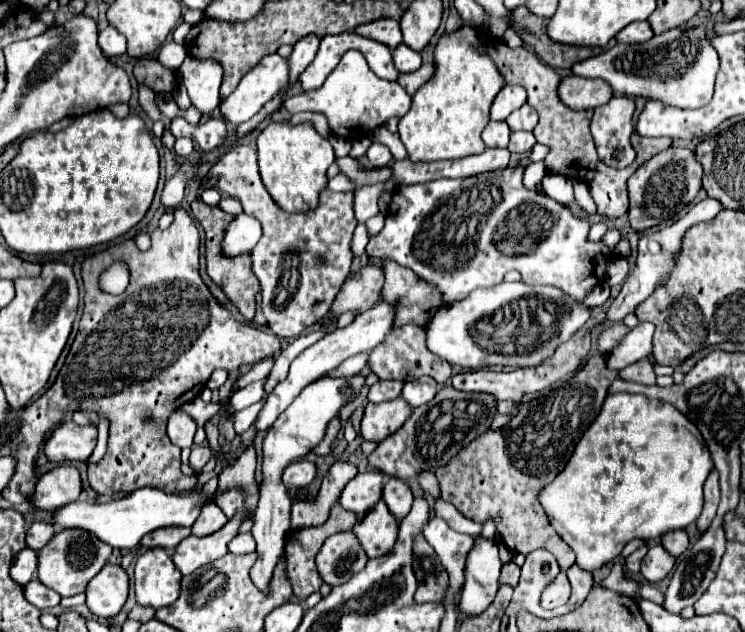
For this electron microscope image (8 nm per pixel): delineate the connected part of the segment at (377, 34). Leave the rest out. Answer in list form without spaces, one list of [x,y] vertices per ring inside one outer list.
[[[382,18],[370,24],[362,24],[354,30],[360,36],[366,36],[370,40],[382,42],[384,46],[388,46],[390,50],[394,50],[400,42],[402,42],[402,32],[400,32],[400,22],[392,20],[392,18]]]

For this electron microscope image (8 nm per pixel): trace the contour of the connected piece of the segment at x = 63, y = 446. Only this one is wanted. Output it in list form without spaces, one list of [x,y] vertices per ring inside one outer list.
[[[68,420],[58,424],[50,438],[44,444],[44,454],[50,462],[64,462],[64,460],[82,460],[86,462],[92,456],[96,446],[98,428],[96,426],[78,426],[76,422]]]

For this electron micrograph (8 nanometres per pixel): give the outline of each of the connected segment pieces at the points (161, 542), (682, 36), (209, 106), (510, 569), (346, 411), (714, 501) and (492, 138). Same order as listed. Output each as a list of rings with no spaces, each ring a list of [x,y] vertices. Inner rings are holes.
[[[170,526],[170,528],[162,528],[162,530],[154,530],[150,534],[146,534],[142,538],[142,546],[146,548],[154,548],[154,546],[162,546],[162,548],[176,548],[184,538],[190,536],[190,528],[182,528],[182,526]]]
[[[706,26],[672,28],[642,44],[616,44],[612,50],[592,56],[572,72],[584,78],[606,80],[618,96],[638,96],[660,100],[674,108],[700,108],[712,100],[714,80],[718,72],[718,54],[710,44]]]
[[[186,56],[184,64],[178,70],[178,82],[186,86],[192,104],[204,114],[212,114],[220,102],[220,82],[222,68],[218,62],[194,62],[194,58]]]
[[[508,562],[502,566],[502,574],[500,574],[500,584],[508,584],[508,586],[516,586],[520,578],[520,568],[514,562]]]
[[[365,385],[361,393],[357,396],[357,398],[350,404],[347,404],[346,406],[342,407],[341,410],[339,411],[339,414],[337,418],[342,422],[342,421],[347,421],[353,412],[358,408],[362,402],[367,398],[368,395],[368,390],[369,386]]]
[[[712,470],[710,472],[710,478],[704,483],[704,510],[698,518],[698,530],[700,532],[706,532],[706,528],[712,524],[717,509],[718,502],[720,502],[720,488],[718,488],[718,470]]]
[[[488,122],[482,132],[482,140],[488,148],[506,148],[510,142],[510,128],[506,122]]]

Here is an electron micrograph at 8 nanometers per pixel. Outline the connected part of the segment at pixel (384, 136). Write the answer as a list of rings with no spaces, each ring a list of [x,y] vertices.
[[[380,126],[378,130],[374,130],[374,136],[372,136],[372,138],[374,138],[376,142],[388,146],[390,152],[392,152],[392,156],[394,156],[394,160],[404,160],[404,158],[406,158],[406,150],[404,150],[404,144],[402,144],[402,140],[398,138],[398,134],[392,134],[392,132],[388,132],[384,126]]]

